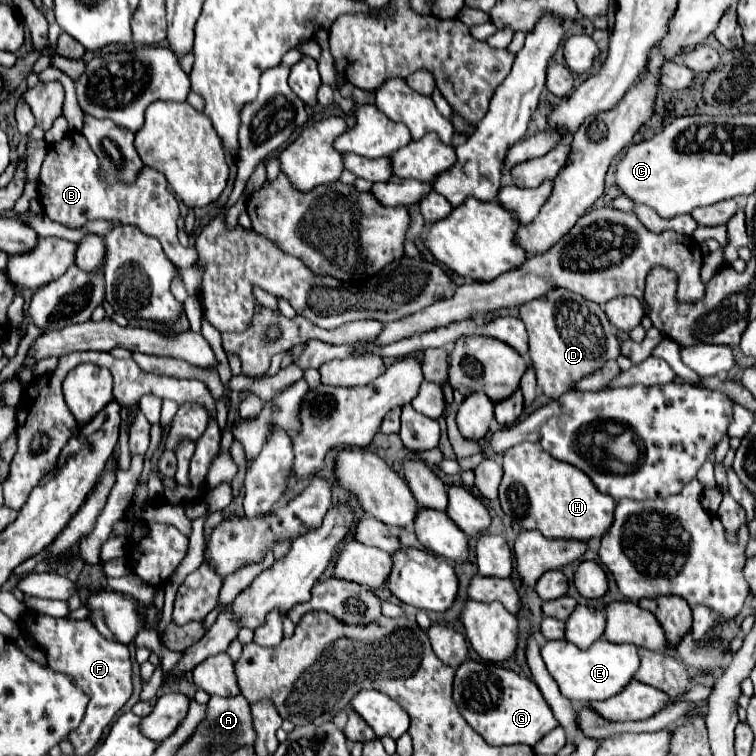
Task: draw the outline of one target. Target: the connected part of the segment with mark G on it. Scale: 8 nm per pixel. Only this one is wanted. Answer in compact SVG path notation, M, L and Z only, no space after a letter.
M467 660L455 670L453 700L465 718L465 722L475 728L487 744L527 744L535 746L549 730L557 726L557 720L541 696L537 684L525 676L505 670L495 664Z

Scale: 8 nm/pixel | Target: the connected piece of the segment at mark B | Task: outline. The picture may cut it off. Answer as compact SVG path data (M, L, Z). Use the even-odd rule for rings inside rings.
M69 132L63 140L49 146L39 174L39 200L43 204L43 212L67 228L79 228L89 220L116 219L123 225L137 226L143 234L157 238L167 258L179 268L195 266L199 260L195 248L183 248L177 240L179 202L175 194L169 192L167 180L147 166L141 170L133 186L107 188L97 178L97 156L89 150L89 144L79 132Z

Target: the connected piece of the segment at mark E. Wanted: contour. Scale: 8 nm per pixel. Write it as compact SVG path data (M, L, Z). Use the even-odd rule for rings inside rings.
M549 640L541 648L541 656L553 680L559 684L559 690L571 702L593 702L607 700L619 694L639 670L639 648L633 644L613 644L607 640L597 640L591 648L579 650L567 640Z

